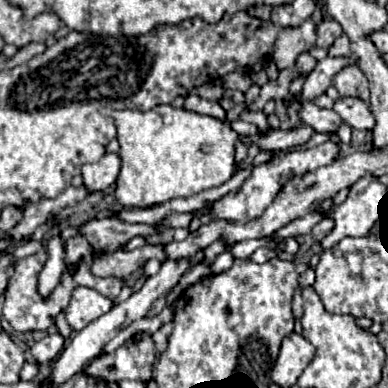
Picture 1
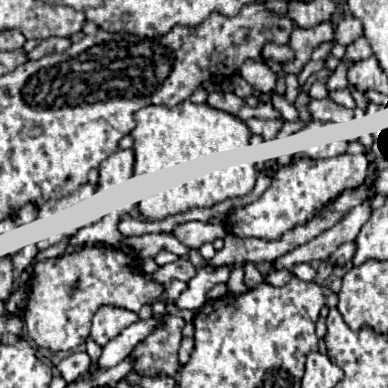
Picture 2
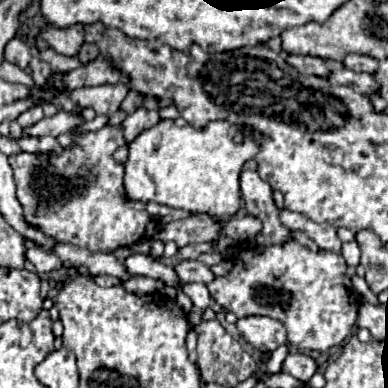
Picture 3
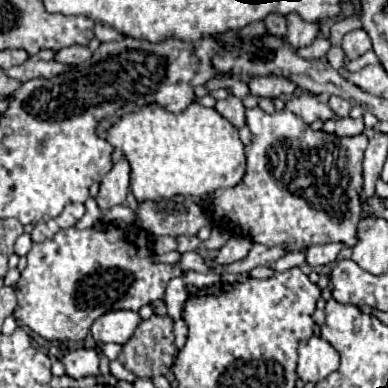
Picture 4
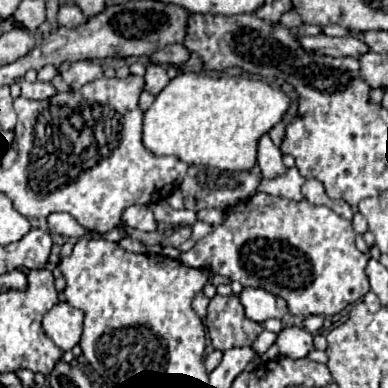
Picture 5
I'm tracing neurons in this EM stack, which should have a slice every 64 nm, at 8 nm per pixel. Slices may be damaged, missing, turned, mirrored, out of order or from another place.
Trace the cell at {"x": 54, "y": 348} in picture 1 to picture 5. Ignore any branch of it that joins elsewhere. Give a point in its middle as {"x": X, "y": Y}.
{"x": 294, "y": 343}

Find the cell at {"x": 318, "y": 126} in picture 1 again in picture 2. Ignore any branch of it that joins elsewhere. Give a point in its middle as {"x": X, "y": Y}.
{"x": 321, "y": 110}

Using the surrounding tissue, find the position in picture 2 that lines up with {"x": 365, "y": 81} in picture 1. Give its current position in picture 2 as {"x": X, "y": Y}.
{"x": 385, "y": 80}

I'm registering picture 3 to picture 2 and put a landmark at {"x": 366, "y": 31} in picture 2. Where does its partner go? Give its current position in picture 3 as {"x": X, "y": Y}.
{"x": 2, "y": 52}

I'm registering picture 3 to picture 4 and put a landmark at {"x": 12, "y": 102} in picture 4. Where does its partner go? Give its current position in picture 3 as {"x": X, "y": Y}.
{"x": 360, "y": 111}

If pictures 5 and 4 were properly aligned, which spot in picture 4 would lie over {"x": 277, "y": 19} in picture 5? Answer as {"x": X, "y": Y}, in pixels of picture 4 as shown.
{"x": 110, "y": 45}

